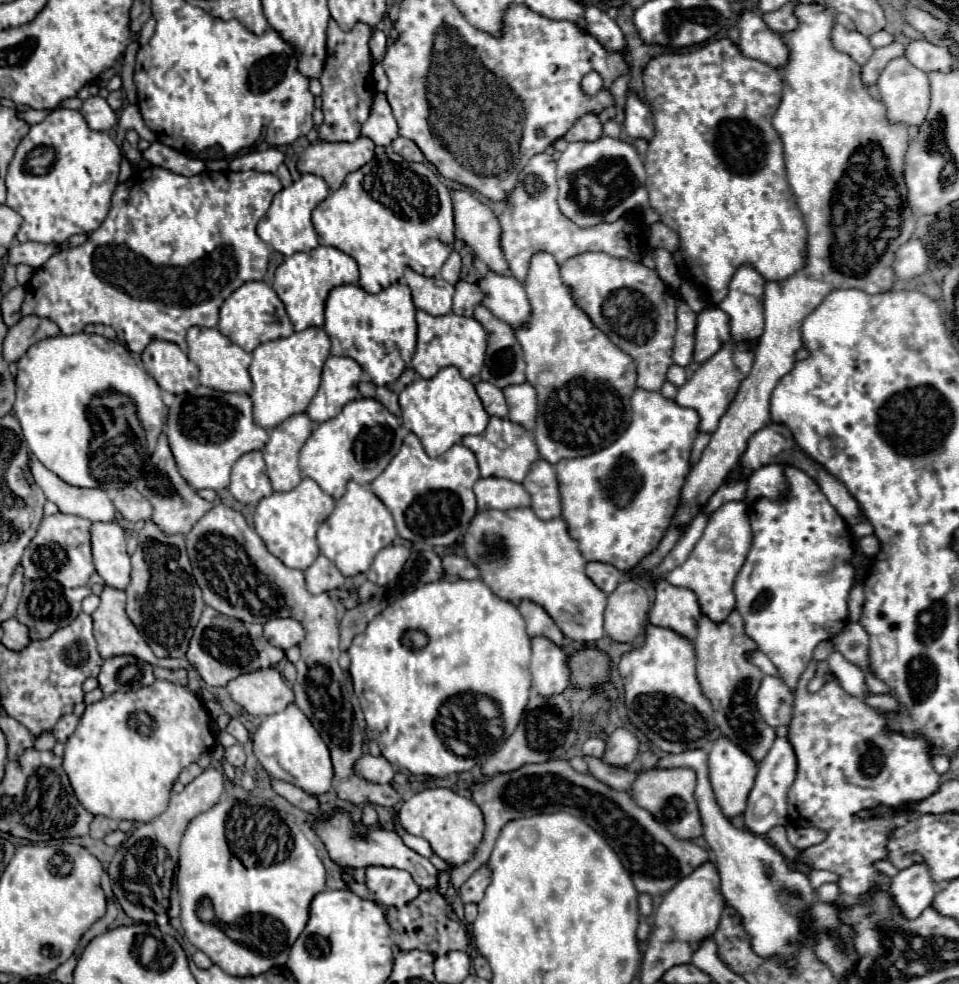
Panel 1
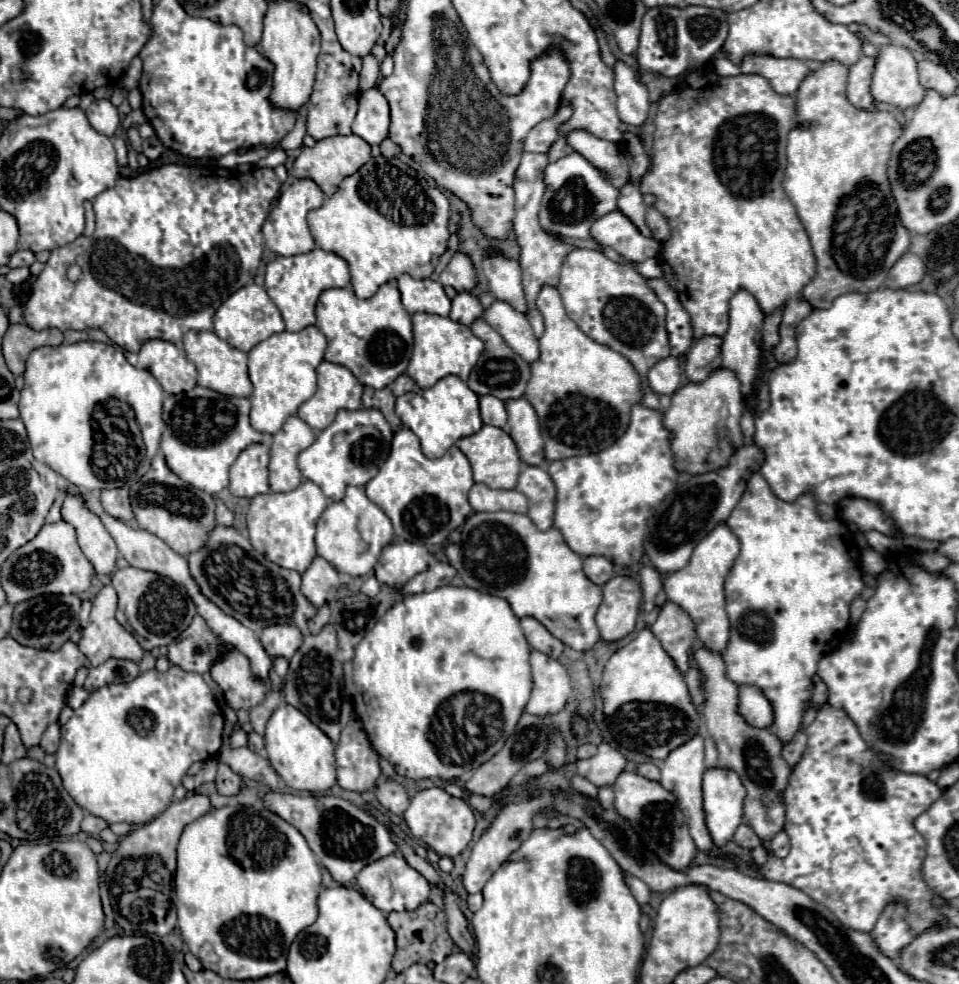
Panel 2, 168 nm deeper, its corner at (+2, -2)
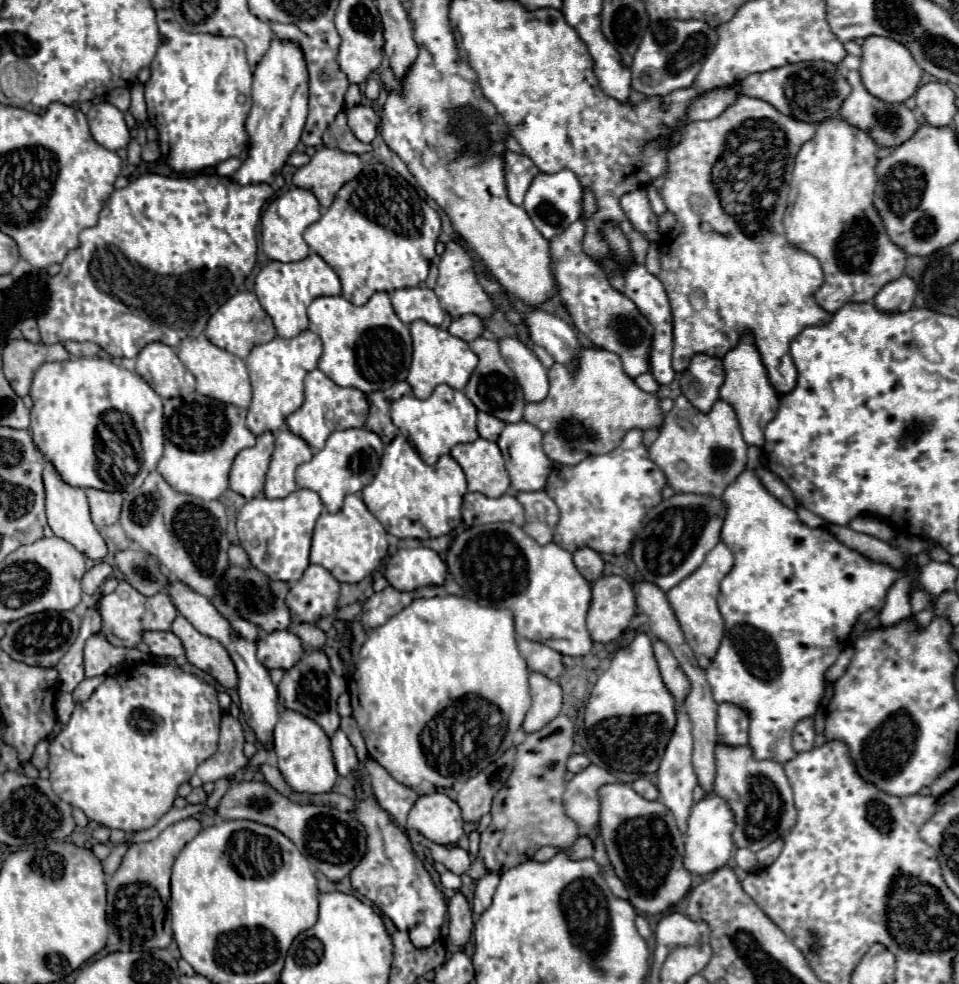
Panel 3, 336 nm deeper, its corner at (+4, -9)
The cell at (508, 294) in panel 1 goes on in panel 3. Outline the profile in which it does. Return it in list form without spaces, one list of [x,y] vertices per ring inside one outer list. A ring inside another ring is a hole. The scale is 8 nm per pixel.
[[[504,336],[498,340],[502,358],[508,362],[516,380],[520,382],[528,402],[540,402],[548,394],[548,376],[542,362],[534,356],[528,342],[518,336]]]

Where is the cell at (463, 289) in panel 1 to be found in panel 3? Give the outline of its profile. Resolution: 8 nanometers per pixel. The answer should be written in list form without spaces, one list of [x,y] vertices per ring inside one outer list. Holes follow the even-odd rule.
[[[466,314],[466,316],[460,316],[456,320],[452,320],[448,332],[456,338],[462,338],[464,342],[472,342],[474,338],[478,338],[484,330],[484,324],[478,316],[474,314]]]

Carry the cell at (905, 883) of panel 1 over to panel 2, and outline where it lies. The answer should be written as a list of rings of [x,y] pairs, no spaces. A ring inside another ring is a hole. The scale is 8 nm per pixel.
[[[890,903],[874,925],[874,929],[870,931],[876,947],[890,959],[900,959],[904,947],[912,941],[904,917],[906,907],[902,907],[902,903]]]

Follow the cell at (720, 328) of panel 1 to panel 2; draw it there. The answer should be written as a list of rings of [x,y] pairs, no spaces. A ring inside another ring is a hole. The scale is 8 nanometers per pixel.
[[[704,337],[690,347],[686,355],[684,371],[692,383],[706,381],[712,371],[722,367],[720,345],[722,345],[720,337]]]

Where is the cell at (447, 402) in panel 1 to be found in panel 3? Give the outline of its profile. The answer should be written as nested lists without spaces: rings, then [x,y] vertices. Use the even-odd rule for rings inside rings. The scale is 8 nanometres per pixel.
[[[440,384],[428,400],[416,396],[402,396],[392,402],[392,422],[398,430],[408,436],[408,442],[418,450],[426,464],[436,464],[442,454],[450,454],[456,444],[474,442],[478,438],[476,430],[476,406],[466,398],[464,392]]]

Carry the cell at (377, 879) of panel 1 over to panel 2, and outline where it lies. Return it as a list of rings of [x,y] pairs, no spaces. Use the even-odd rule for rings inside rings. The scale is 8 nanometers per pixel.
[[[392,853],[374,863],[368,863],[358,873],[356,883],[360,887],[360,893],[366,899],[370,899],[372,905],[378,907],[380,911],[412,911],[428,903],[428,897],[430,897],[430,883],[416,869],[412,869],[406,863],[406,859],[398,853]]]

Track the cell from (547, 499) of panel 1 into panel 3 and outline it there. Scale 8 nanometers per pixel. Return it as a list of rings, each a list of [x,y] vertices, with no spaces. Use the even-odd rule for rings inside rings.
[[[544,490],[516,492],[516,498],[526,510],[524,532],[528,536],[532,536],[538,544],[552,542],[554,526],[560,518],[560,512],[558,512],[558,506],[554,504],[554,500]]]

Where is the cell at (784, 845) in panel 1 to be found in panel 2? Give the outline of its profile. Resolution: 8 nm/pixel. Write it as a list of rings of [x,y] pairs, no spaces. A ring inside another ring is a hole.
[[[698,647],[698,651],[694,653],[694,661],[704,673],[704,723],[718,749],[718,767],[730,769],[740,775],[742,785],[748,791],[744,797],[744,821],[760,837],[760,841],[766,841],[784,827],[786,809],[782,795],[788,785],[790,767],[782,757],[782,743],[770,729],[750,727],[742,719],[742,715],[738,715],[738,685],[726,679],[720,653]]]

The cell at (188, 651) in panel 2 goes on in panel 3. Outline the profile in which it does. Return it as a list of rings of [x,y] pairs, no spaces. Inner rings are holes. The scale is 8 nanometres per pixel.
[[[146,632],[144,642],[148,644],[152,656],[170,656],[170,658],[174,658],[174,662],[180,668],[184,668],[188,664],[188,660],[184,658],[184,646],[182,646],[180,638],[176,638],[176,634],[172,634],[172,632]]]

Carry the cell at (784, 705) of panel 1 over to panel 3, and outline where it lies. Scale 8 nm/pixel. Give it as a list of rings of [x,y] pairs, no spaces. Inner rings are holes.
[[[728,702],[718,706],[718,740],[728,746],[740,746],[748,742],[750,718],[748,712],[740,706],[732,706]]]

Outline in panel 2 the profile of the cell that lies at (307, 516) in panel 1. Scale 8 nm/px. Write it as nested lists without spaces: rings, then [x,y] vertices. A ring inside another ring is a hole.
[[[302,481],[294,491],[288,493],[256,495],[250,501],[250,509],[246,515],[252,547],[266,559],[278,563],[284,569],[294,569],[298,573],[306,571],[306,567],[316,557],[316,547],[314,547],[316,521],[328,507],[328,503],[330,503],[328,497],[312,481]]]

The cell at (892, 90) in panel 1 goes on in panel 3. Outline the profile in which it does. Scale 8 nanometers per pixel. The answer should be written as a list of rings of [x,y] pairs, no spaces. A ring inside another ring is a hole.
[[[870,36],[864,40],[860,74],[862,74],[862,84],[874,98],[880,98],[882,102],[892,102],[892,104],[902,104],[904,100],[914,96],[922,80],[922,70],[920,66],[916,66],[908,48],[892,38],[880,38],[880,36]]]

